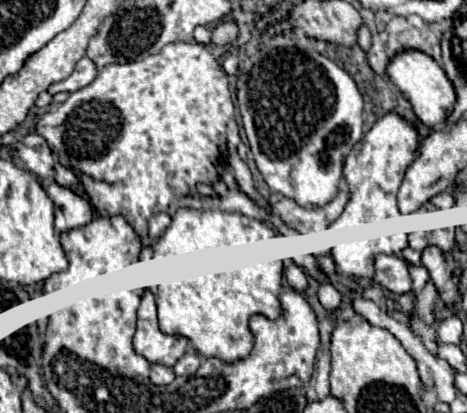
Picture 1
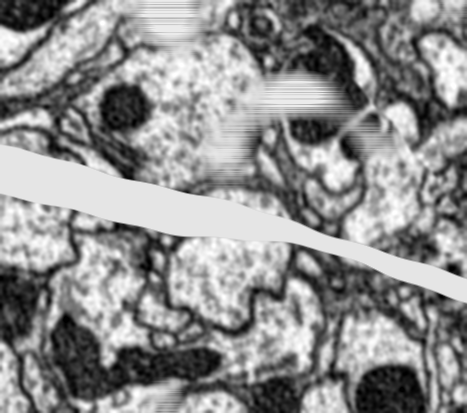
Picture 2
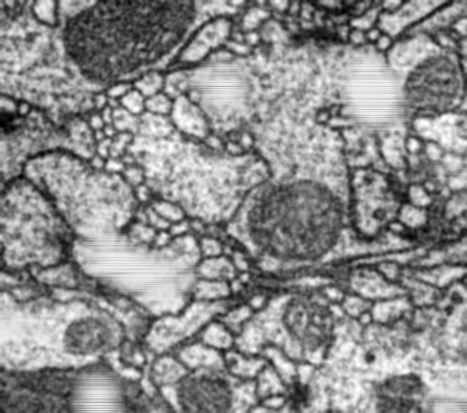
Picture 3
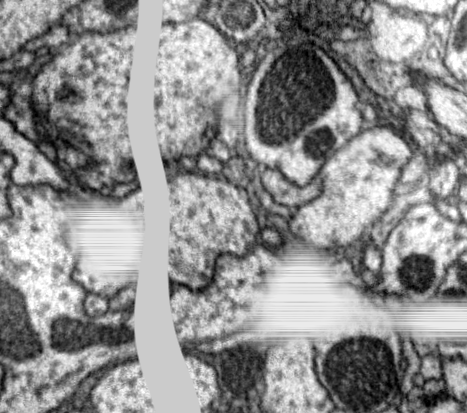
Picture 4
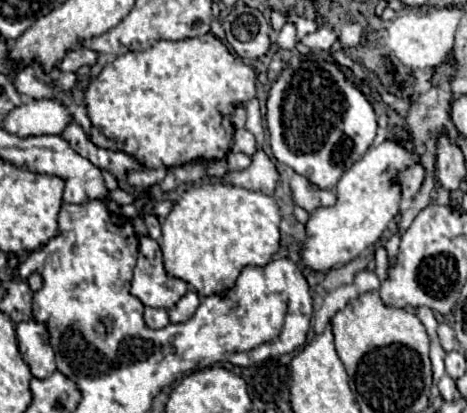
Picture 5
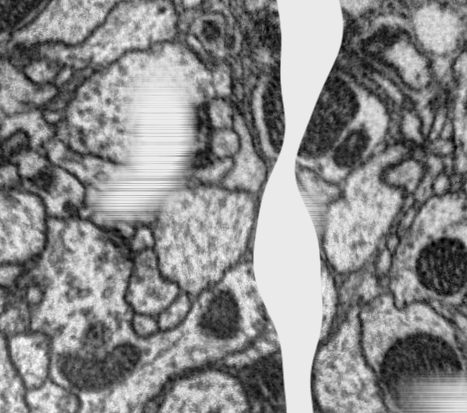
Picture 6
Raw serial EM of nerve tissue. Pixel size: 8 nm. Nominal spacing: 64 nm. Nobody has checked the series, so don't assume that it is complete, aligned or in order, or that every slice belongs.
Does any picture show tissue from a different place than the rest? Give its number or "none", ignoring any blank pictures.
3

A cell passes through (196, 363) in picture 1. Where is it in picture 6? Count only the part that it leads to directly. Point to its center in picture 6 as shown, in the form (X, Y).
(175, 314)

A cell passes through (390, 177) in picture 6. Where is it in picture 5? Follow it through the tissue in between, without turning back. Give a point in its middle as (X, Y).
(412, 180)

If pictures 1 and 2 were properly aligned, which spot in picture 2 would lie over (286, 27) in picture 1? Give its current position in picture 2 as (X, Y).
(309, 3)

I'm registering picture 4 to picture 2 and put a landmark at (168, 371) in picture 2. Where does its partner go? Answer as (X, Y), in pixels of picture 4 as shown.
(94, 343)

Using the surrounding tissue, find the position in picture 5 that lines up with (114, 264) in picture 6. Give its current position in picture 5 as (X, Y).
(117, 255)

